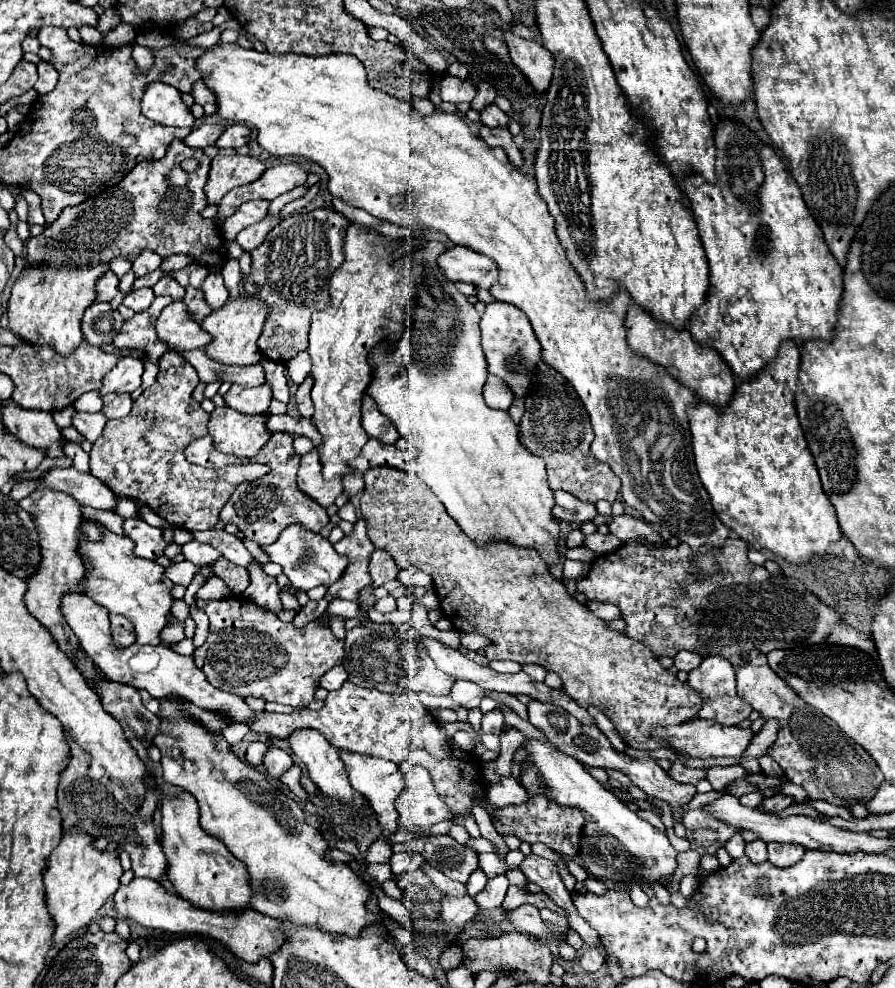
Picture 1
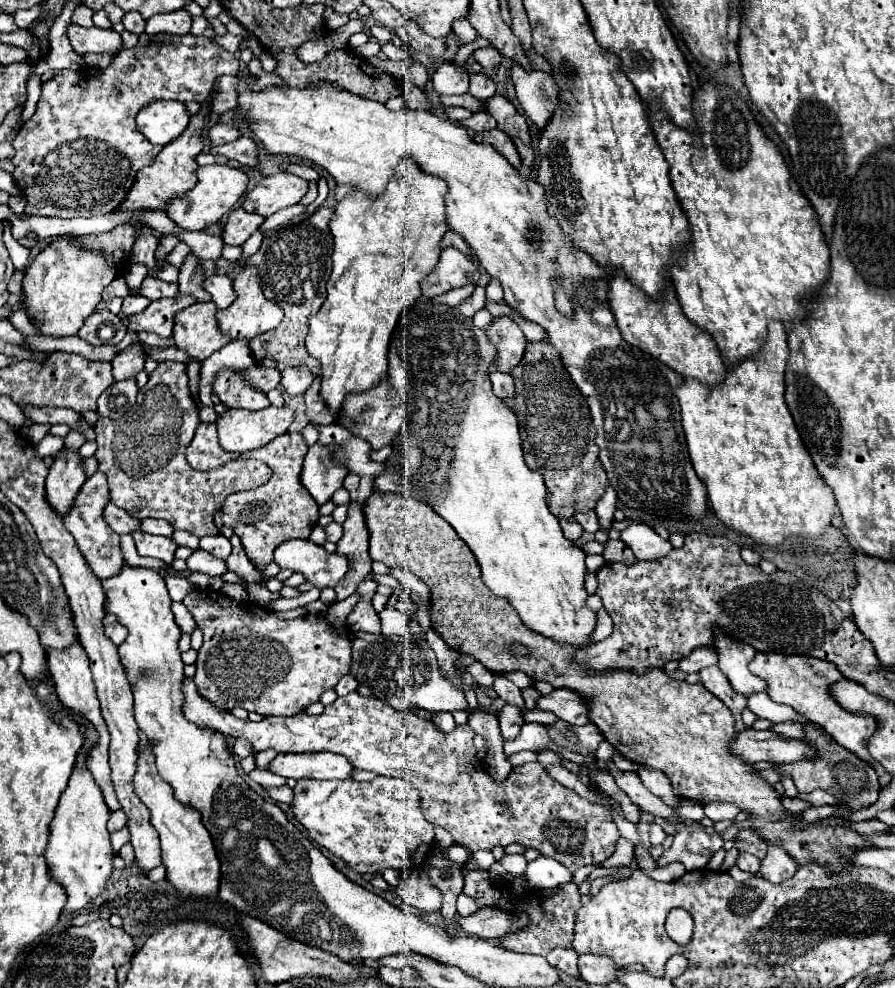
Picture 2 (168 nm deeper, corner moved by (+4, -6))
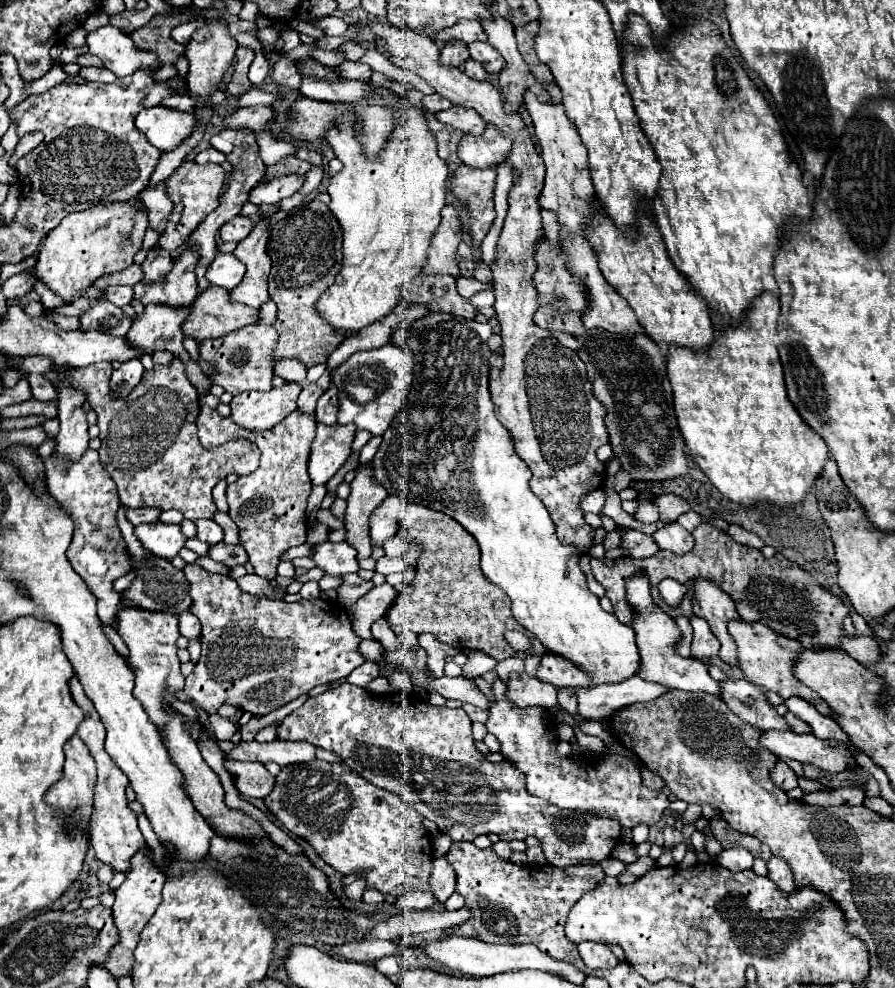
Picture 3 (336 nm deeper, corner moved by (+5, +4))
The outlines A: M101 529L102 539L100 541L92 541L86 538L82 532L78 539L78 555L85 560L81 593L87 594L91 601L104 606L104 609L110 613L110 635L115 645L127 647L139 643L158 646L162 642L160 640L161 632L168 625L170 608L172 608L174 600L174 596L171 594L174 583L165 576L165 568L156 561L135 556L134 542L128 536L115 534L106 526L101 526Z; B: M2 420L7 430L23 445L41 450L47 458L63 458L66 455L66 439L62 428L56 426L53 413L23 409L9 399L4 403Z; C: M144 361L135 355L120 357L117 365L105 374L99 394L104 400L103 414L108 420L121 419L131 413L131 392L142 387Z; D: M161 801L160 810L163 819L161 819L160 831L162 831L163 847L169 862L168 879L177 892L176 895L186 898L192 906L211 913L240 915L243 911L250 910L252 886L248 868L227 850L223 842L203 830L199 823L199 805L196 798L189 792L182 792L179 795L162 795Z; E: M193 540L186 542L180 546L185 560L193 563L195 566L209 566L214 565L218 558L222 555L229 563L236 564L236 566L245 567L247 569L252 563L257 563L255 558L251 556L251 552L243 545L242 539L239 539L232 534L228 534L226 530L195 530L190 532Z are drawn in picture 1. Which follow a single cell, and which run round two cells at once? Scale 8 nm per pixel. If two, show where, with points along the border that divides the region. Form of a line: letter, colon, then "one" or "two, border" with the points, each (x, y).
A: two, border (110, 614), (120, 614), (130, 623), (133, 627), (136, 642)
B: one
C: two, border (130, 394), (112, 392), (102, 397)
D: one
E: two, border (193, 539), (209, 543), (221, 555)

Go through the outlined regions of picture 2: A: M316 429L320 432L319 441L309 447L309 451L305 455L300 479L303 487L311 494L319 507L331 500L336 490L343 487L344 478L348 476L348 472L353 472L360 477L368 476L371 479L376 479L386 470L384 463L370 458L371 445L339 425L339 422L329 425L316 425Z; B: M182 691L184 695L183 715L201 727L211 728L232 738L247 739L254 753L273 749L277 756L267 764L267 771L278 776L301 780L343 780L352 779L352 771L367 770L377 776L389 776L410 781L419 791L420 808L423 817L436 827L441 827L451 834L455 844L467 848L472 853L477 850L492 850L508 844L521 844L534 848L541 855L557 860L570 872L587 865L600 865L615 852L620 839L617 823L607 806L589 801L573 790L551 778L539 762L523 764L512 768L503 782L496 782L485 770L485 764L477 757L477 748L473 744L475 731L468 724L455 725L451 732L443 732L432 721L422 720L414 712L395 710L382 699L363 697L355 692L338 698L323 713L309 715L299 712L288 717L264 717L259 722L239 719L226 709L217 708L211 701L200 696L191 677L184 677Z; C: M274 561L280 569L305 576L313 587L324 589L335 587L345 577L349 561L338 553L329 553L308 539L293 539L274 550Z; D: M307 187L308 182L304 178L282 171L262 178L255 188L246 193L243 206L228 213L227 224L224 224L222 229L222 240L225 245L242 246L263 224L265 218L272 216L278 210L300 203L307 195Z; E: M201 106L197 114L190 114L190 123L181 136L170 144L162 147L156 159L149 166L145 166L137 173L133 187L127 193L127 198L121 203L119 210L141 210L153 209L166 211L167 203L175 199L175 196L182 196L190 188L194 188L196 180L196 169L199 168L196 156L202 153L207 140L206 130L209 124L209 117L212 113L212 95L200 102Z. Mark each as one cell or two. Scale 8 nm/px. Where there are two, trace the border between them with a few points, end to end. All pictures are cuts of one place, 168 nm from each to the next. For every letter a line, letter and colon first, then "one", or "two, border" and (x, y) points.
A: two, border (318, 442), (329, 445), (332, 448), (332, 457), (337, 462), (341, 462), (348, 471)
B: two, border (277, 753), (333, 751), (345, 756), (354, 768)
C: one
D: two, border (241, 207), (253, 212), (264, 218)
E: one

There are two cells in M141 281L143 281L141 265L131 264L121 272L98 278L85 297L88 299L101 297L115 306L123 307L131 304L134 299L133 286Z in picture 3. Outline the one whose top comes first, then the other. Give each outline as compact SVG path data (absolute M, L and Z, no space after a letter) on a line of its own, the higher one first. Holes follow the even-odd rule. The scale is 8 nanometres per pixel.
M131 264L125 270L121 270L121 272L107 274L105 277L98 278L93 285L95 289L105 291L110 286L128 285L133 287L141 281L143 281L141 265Z
M94 285L87 291L85 297L93 299L96 297L104 298L105 301L112 302L115 306L123 307L130 305L132 299L134 299L134 290L132 286L117 285L110 286L107 290L98 290L94 288Z

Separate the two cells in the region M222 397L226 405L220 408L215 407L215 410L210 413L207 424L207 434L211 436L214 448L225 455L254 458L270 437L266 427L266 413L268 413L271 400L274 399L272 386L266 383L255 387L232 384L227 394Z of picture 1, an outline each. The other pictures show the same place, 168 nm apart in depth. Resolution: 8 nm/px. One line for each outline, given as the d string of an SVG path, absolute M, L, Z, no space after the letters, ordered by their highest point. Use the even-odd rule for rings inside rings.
M266 383L255 387L232 384L222 397L228 408L247 416L266 415L271 400L274 399L272 386Z
M227 405L215 407L210 413L207 428L214 448L237 458L254 458L270 437L266 415L247 416Z

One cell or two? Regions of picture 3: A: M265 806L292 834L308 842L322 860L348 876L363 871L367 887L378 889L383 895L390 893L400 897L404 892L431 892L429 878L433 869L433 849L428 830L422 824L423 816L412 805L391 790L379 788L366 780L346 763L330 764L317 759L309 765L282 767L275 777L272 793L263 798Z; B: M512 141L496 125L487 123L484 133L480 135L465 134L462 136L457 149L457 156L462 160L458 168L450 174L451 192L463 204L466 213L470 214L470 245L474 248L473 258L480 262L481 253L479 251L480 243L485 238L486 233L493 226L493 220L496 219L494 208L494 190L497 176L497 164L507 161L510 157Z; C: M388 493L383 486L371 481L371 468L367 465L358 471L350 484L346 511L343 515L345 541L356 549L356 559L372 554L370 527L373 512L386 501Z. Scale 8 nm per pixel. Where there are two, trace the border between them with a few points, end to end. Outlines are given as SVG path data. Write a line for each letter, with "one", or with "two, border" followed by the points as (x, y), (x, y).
A: one
B: two, border (462, 164), (480, 168), (490, 166), (495, 168)
C: one

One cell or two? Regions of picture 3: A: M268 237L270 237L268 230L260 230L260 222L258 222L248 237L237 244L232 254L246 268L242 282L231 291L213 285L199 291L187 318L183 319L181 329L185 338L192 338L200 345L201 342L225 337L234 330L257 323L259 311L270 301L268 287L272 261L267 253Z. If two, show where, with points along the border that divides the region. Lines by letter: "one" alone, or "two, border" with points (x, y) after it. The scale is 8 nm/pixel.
A: two, border (229, 291), (228, 297), (231, 301), (248, 305), (258, 311)

